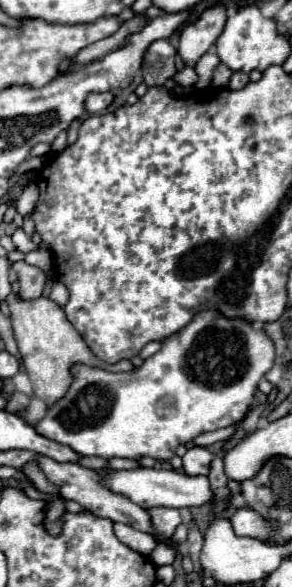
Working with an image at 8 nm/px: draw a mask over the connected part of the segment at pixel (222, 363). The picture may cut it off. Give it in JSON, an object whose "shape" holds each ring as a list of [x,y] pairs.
{"shape":[[[202,310],[198,312],[192,322],[188,326],[184,326],[182,330],[178,330],[176,334],[168,336],[162,340],[162,348],[146,358],[142,362],[142,366],[130,370],[130,372],[106,372],[102,368],[92,368],[92,366],[86,366],[86,364],[74,364],[70,368],[72,372],[72,384],[66,392],[64,398],[60,398],[56,404],[52,404],[48,410],[46,410],[46,416],[36,424],[36,432],[50,438],[50,440],[56,440],[60,444],[66,444],[70,446],[72,450],[76,450],[80,456],[100,456],[100,458],[144,458],[144,456],[150,456],[154,460],[170,460],[178,448],[178,444],[188,444],[192,442],[196,436],[204,434],[204,432],[214,432],[214,430],[220,430],[220,428],[226,428],[226,426],[232,426],[232,424],[238,424],[246,418],[252,402],[254,402],[254,394],[256,394],[256,386],[260,382],[260,378],[274,366],[274,358],[276,358],[276,348],[274,348],[274,342],[272,338],[258,326],[252,328],[252,324],[248,320],[242,320],[242,318],[226,318],[214,310]]]}

